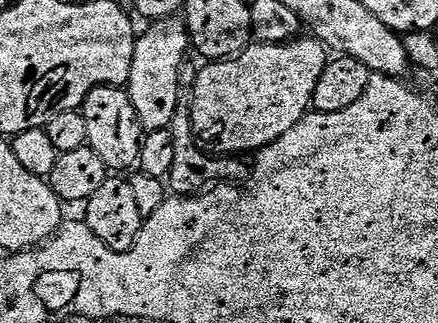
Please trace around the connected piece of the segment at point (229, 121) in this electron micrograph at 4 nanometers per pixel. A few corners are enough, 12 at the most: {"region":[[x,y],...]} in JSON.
{"region":[[319,38],[256,42],[204,64],[192,130],[248,156],[309,113]]}

